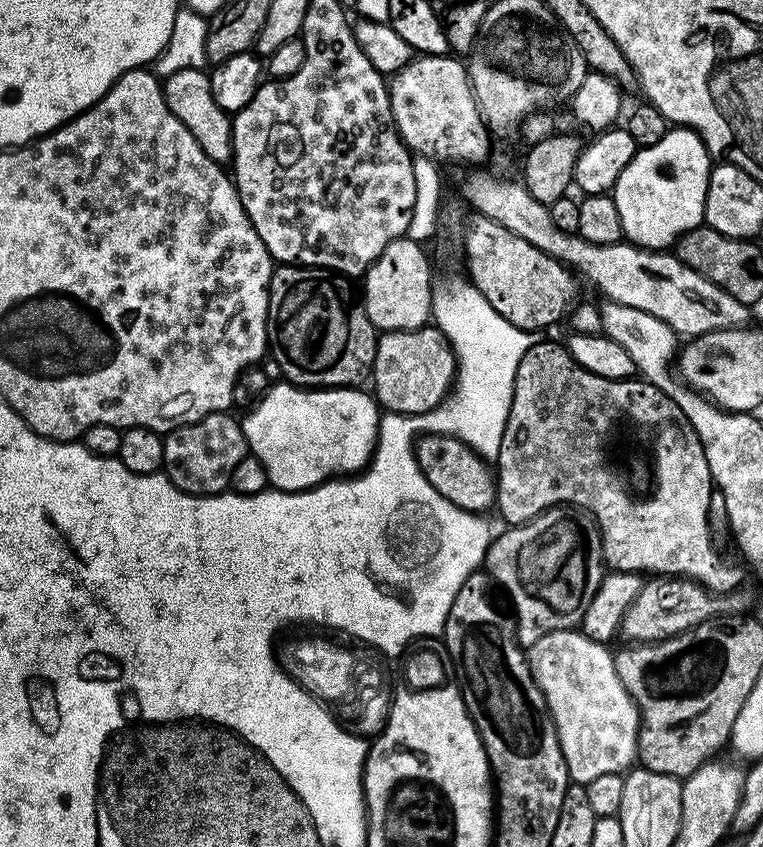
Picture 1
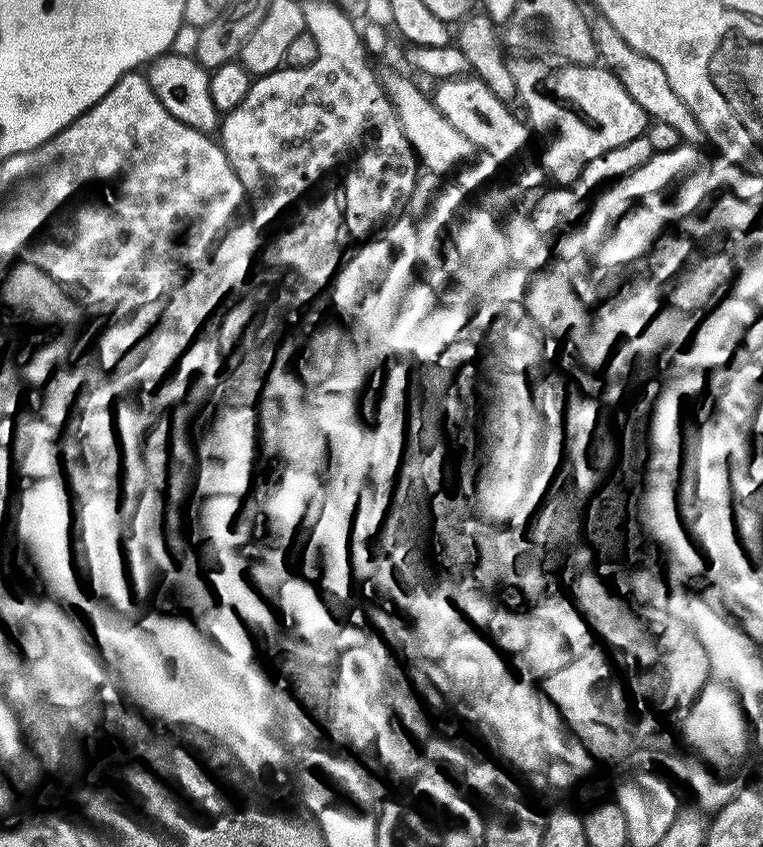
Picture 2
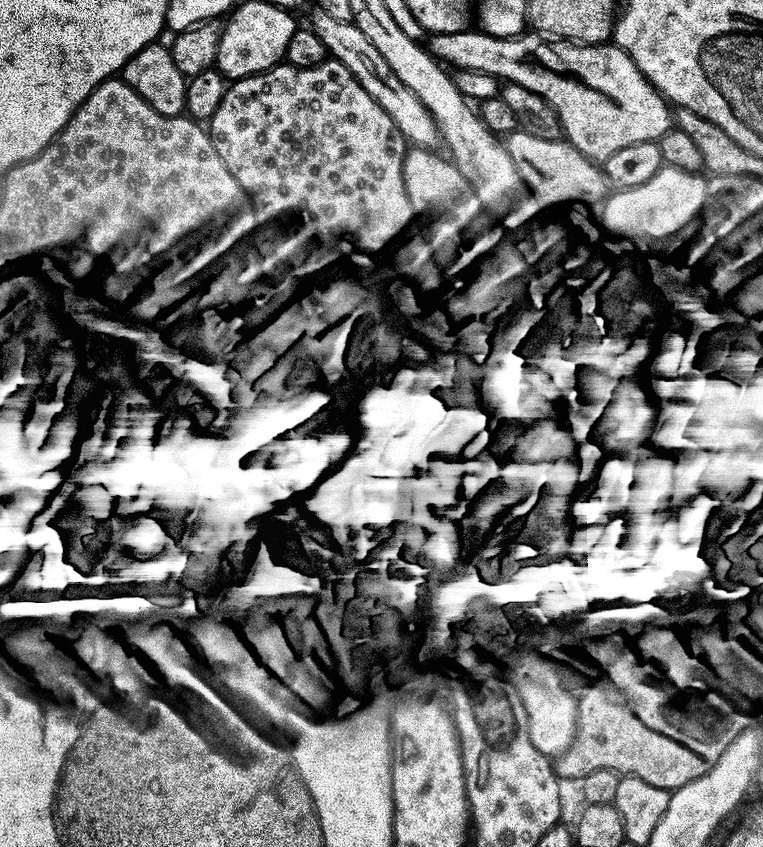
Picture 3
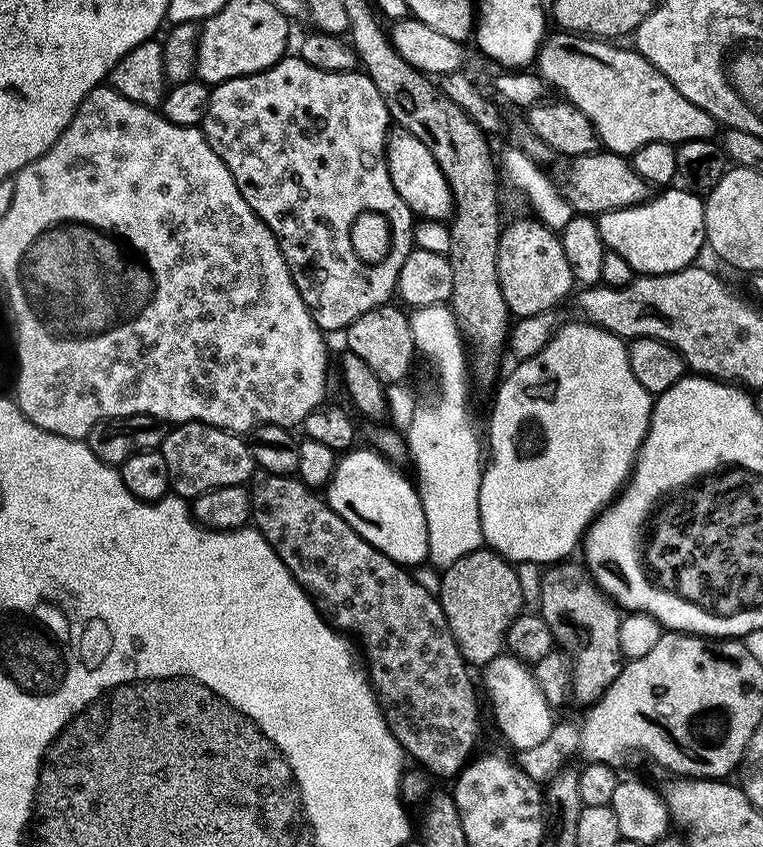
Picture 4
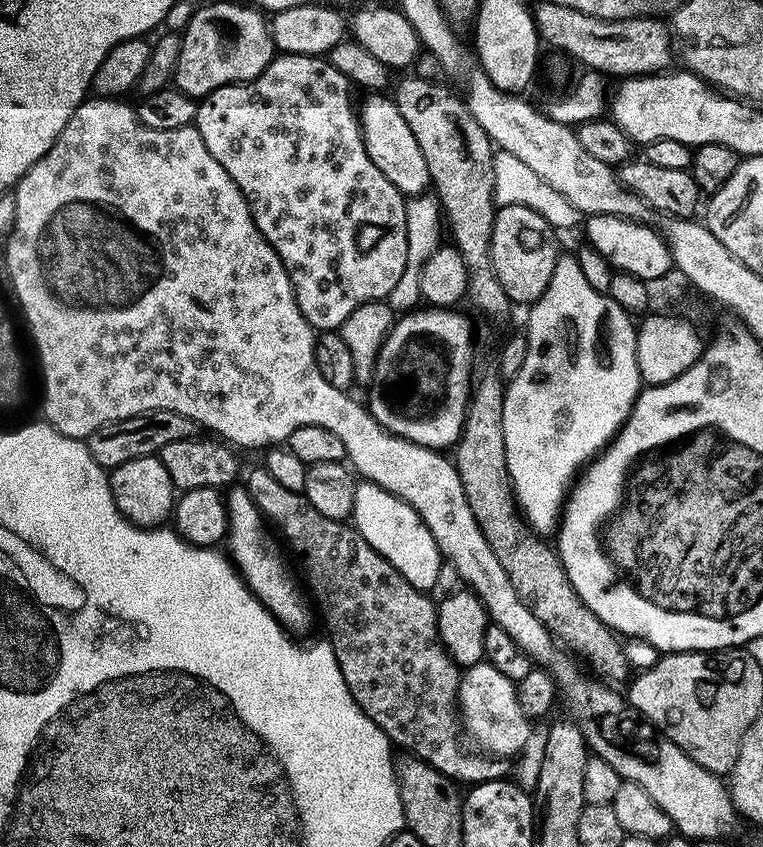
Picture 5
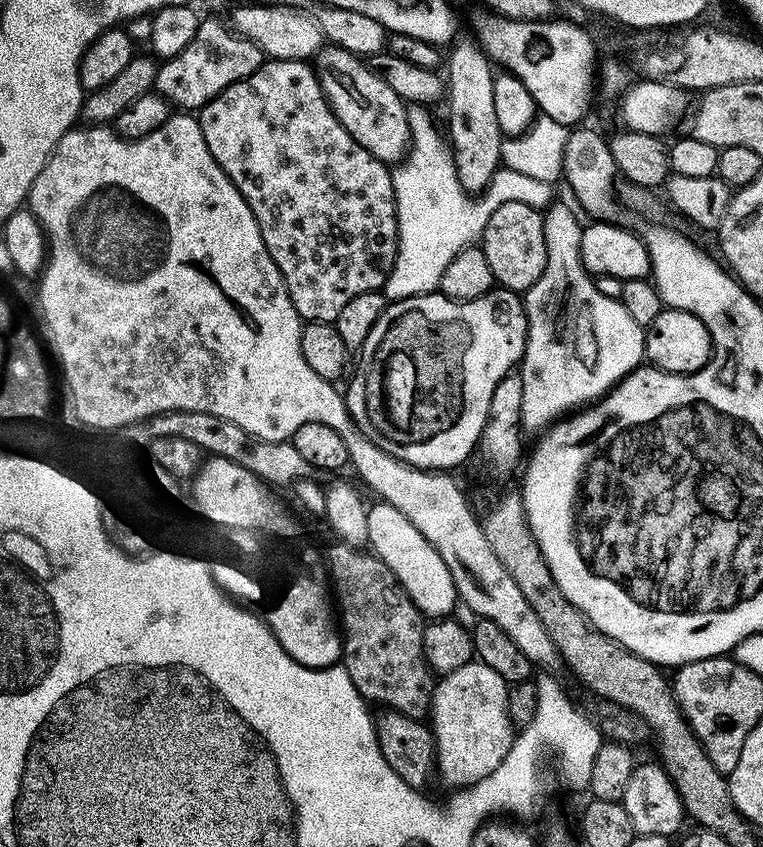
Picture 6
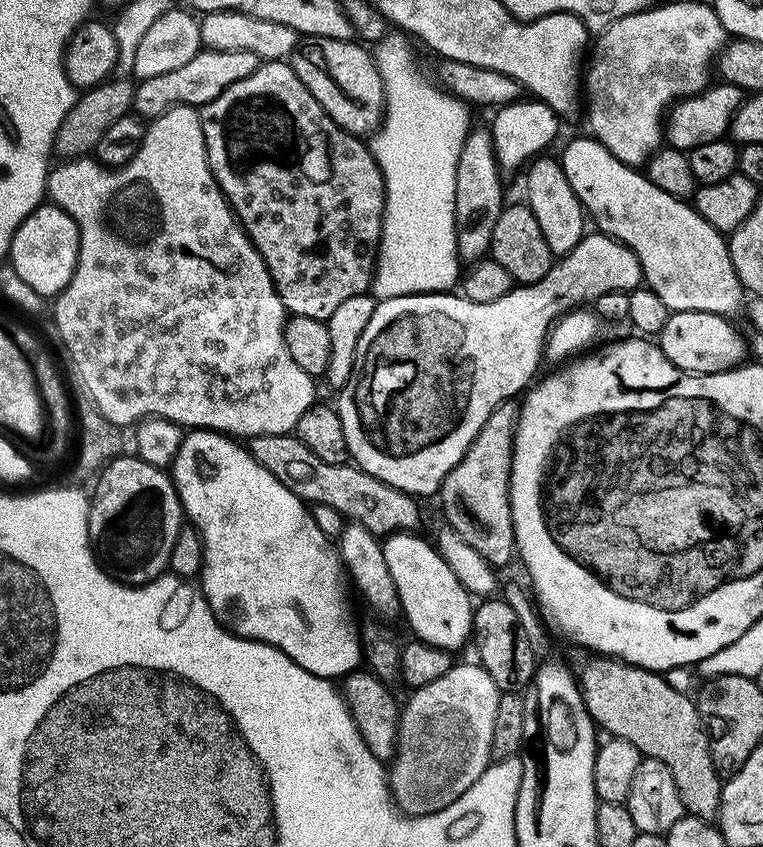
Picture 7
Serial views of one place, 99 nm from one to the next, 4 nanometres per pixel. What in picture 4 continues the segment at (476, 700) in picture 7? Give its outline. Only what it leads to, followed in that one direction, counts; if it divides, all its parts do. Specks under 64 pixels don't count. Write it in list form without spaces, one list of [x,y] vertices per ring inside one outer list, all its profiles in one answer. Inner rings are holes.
[[[501,654],[483,665],[482,672],[484,688],[488,691],[488,700],[492,703],[492,712],[496,715],[496,724],[501,734],[516,750],[527,750],[546,742],[554,727],[554,708],[548,704],[538,686],[533,669],[517,656]]]

